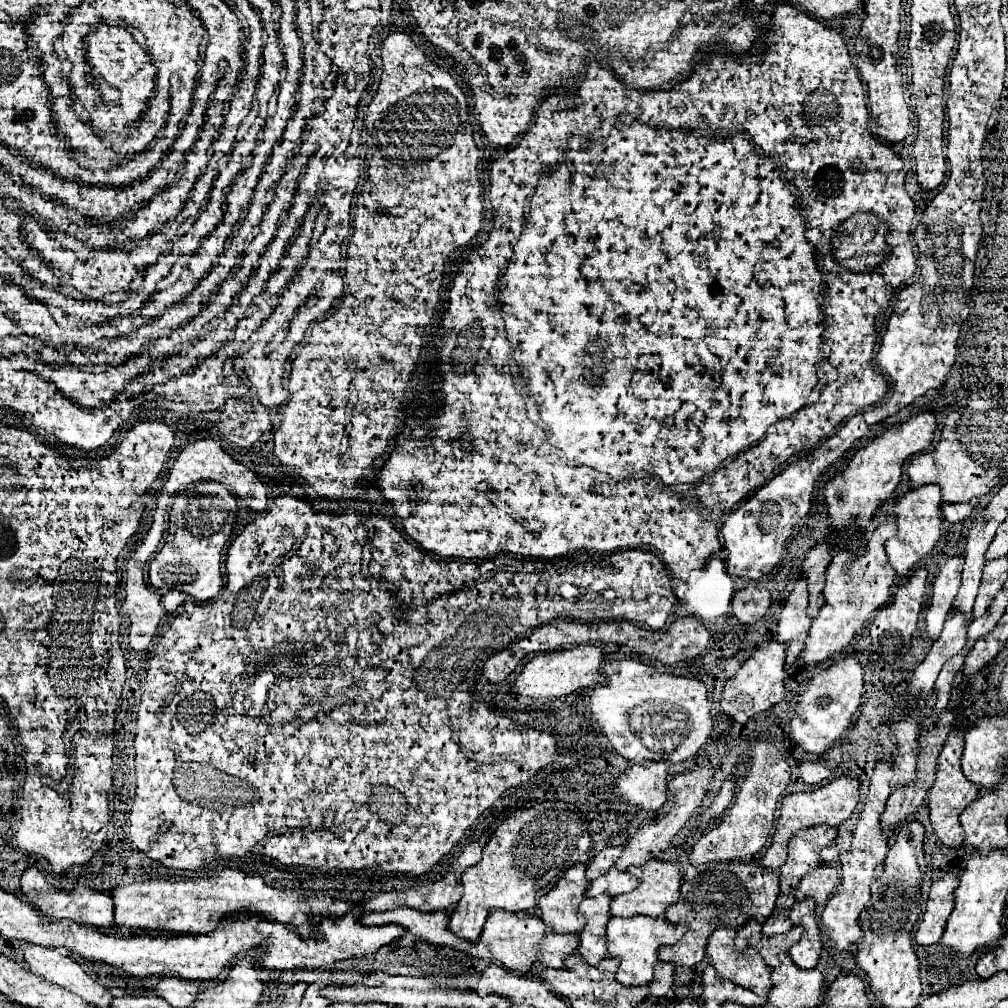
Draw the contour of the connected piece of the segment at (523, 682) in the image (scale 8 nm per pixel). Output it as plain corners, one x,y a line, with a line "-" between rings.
571,647
571,649
559,649
545,655
537,655
523,667
523,673
517,675
513,691
517,695
527,695
535,699
551,699
551,697
575,693
603,679
601,661
603,661
601,647

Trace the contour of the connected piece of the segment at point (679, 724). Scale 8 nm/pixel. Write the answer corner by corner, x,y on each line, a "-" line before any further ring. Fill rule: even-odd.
624,659
605,664
602,668
607,683
593,689
591,695
591,711
603,731
607,733
613,749
625,759
633,757
635,761
687,761
697,755
697,751
709,741
713,733
713,717
709,713
707,689
701,681
681,675
661,673
655,667
633,659
-
647,733
643,749
641,743
633,747
631,737
643,737
-
649,757
649,759
647,759

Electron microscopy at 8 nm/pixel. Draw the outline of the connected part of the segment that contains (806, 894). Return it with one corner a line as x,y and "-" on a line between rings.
821,865
817,867
817,871
811,871
801,879
795,891
795,899
801,901
813,897
815,903
825,903
831,897
831,893
835,893
837,883
839,875
835,873
835,869
829,865

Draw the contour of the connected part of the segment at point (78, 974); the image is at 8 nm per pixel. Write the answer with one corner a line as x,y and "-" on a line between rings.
29,943
21,945
21,953
29,971
83,997
91,1005
109,1007
113,999
111,991
107,991
97,981
93,981
87,973
83,973
81,965
71,961
69,955
63,955
57,949
45,949
39,945
29,945

